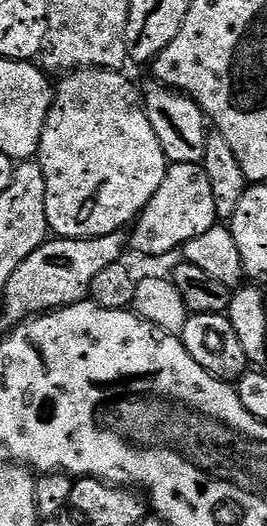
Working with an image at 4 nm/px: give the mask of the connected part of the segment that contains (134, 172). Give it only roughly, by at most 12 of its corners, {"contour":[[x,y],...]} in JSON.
{"contour":[[123,71],[55,85],[48,227],[127,229],[170,165]]}

